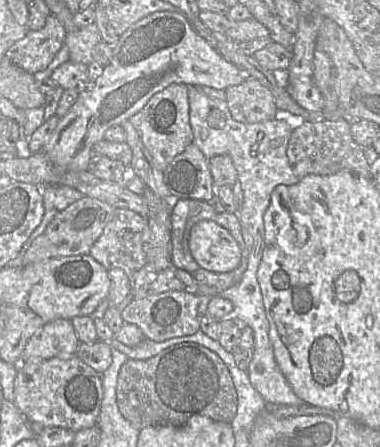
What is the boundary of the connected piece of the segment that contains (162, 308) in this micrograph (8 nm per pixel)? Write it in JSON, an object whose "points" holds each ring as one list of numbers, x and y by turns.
{"points":[[181,290,181,291,167,291,167,292,163,292,163,293,156,294,156,295,150,295,148,297,141,298,141,299,133,299,132,302,129,303,122,310,121,317,124,322,137,325,142,330,145,338,147,338,148,340,154,341,154,342,162,342,170,338,193,335,197,331,200,330,200,317,198,313,198,307,199,307,202,297,207,297,207,296,200,296,199,294,191,292,191,291]]}

